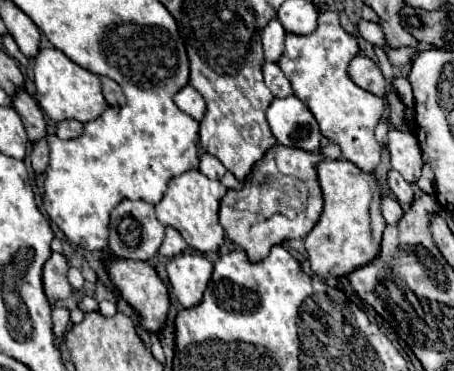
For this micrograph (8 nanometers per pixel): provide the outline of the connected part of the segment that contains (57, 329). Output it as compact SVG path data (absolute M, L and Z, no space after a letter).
M55 307L51 313L51 321L53 321L53 335L55 335L55 345L59 347L63 341L63 333L67 331L69 325L69 311L65 307Z

